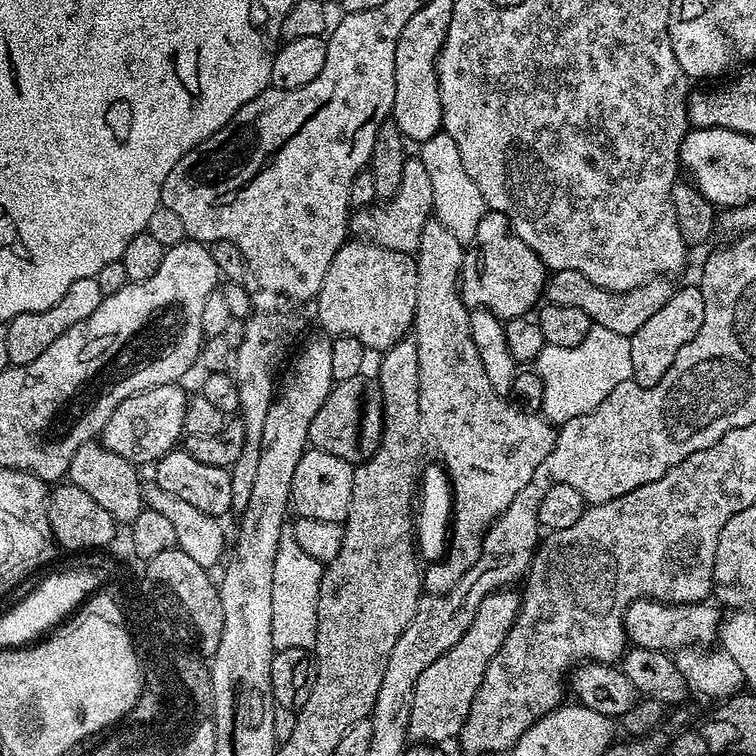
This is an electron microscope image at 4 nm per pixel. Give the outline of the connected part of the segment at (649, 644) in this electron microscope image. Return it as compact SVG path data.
M641 598L624 612L624 631L627 639L638 648L653 648L659 652L675 653L682 648L712 646L717 643L722 623L719 603L711 599L699 604L661 604L658 600Z

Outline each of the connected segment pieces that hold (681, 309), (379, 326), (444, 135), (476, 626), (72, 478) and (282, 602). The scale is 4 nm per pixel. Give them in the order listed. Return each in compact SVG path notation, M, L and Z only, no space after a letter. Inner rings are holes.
M677 287L672 293L670 302L662 306L646 321L643 326L630 337L630 362L632 363L632 379L638 386L649 388L658 383L670 370L678 350L702 330L702 318L706 318L706 302L702 302L702 294L699 287L692 288Z
M346 242L322 278L316 320L325 333L358 338L365 349L383 354L413 331L417 298L418 274L411 255L367 242Z
M441 130L434 134L434 138L423 141L419 148L418 158L430 174L435 219L443 222L452 231L454 238L462 242L471 242L478 230L478 222L482 222L486 205L482 198L482 190L474 186L474 178L470 178L470 174L466 174L466 166L462 166L462 154L458 154L454 138L450 138L448 132Z
M507 587L499 592L491 592L482 606L478 606L474 622L470 622L470 630L466 630L466 634L462 634L462 638L458 638L458 642L454 642L454 646L442 654L442 658L434 658L434 662L430 662L430 666L418 674L410 706L409 741L440 746L445 743L443 740L455 741L459 737L474 694L478 692L478 686L482 686L486 666L490 666L490 658L494 658L502 642L506 642L506 634L520 613L521 593L512 591L516 590Z
M93 442L78 446L74 458L70 458L67 479L74 486L78 486L78 490L86 490L86 494L90 494L90 498L94 498L94 502L98 502L98 506L106 510L106 514L116 519L117 525L130 526L146 507L145 487L140 484L140 476L136 472L139 472L137 465L114 454L103 443Z
M291 534L280 538L278 552L274 558L274 582L270 590L270 614L272 615L273 649L307 648L316 642L318 622L318 590L324 576L325 565L319 564L306 554Z

